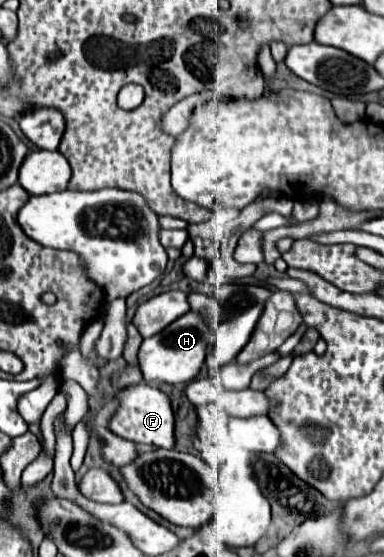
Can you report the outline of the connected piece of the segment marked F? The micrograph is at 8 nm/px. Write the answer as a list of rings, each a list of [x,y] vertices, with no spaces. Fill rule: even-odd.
[[[136,384],[132,388],[124,388],[120,394],[120,408],[114,412],[110,418],[110,430],[116,432],[118,436],[138,442],[138,444],[150,444],[158,448],[168,448],[172,450],[176,446],[174,438],[174,410],[170,404],[170,398],[148,384]],[[124,400],[124,402],[122,402]]]

